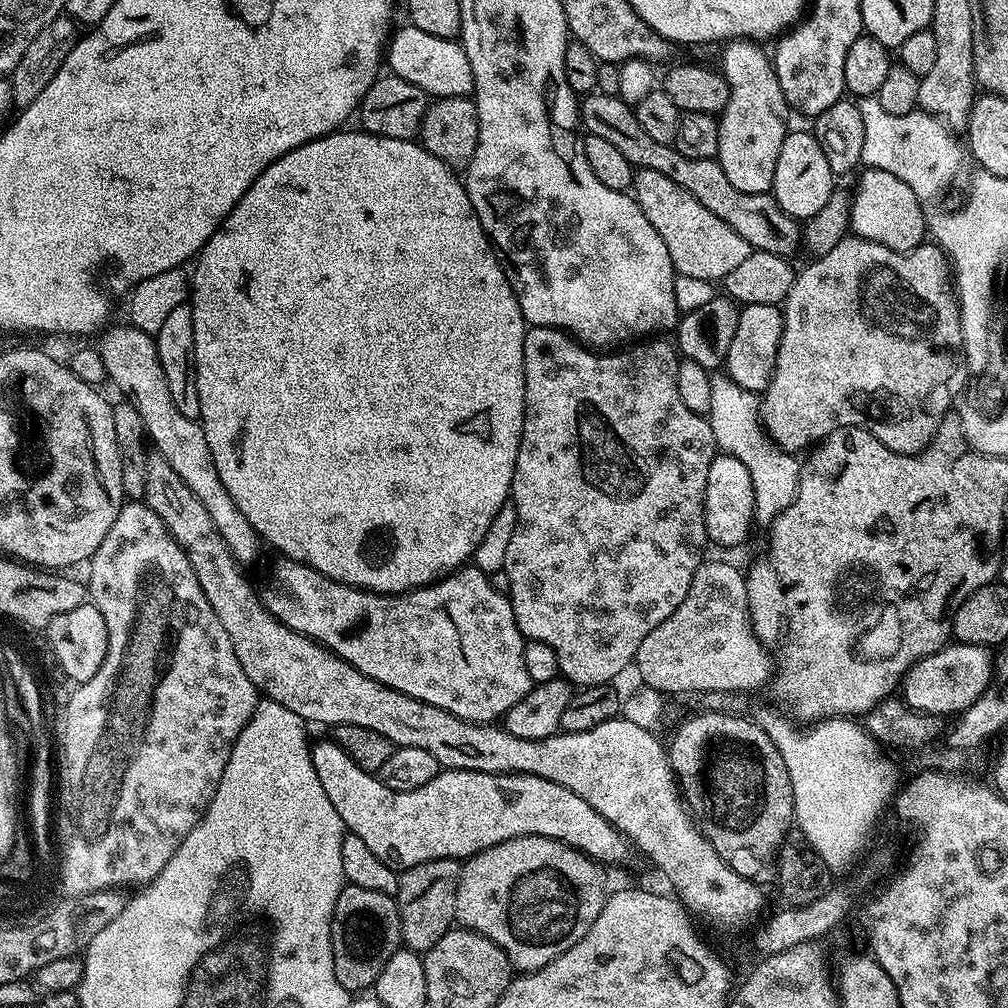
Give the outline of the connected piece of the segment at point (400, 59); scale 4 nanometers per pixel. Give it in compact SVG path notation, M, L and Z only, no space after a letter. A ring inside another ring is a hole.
M397 27L391 33L386 45L386 64L392 67L389 68L391 75L418 86L432 98L471 97L475 93L474 70L470 70L470 58L466 58L466 50L459 39L434 38L423 30L403 27Z

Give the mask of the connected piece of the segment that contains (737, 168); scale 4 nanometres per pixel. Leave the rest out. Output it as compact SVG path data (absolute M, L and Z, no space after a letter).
M734 40L727 45L724 52L724 68L722 75L728 83L728 101L724 111L719 113L718 150L715 159L720 161L722 174L726 179L746 194L771 193L774 182L774 166L778 166L778 154L782 150L782 142L786 135L784 120L780 116L789 115L790 109L782 94L782 86L778 86L776 65L771 59L764 57L764 52L757 43L749 40Z

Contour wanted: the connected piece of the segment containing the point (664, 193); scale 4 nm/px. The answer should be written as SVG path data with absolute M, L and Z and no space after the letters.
M635 169L630 192L642 214L646 214L650 226L658 230L658 238L666 242L672 267L681 276L723 281L734 266L739 266L754 251L746 238L738 238L738 234L734 234L718 214L710 214L694 194L682 190L678 182L666 178L666 174L658 174L658 170Z

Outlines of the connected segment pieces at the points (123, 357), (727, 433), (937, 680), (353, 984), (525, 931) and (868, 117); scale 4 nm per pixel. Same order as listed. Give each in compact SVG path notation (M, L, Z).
M123 322L112 328L98 342L105 374L109 381L116 383L120 392L125 392L127 403L138 410L144 423L144 431L151 447L174 466L174 474L190 486L194 498L202 502L202 507L210 513L211 520L222 536L233 559L241 566L252 564L260 556L262 541L260 536L246 522L246 514L234 506L234 498L226 494L226 486L222 486L222 478L218 478L218 470L212 461L210 450L206 446L206 434L197 421L186 418L186 414L178 411L178 406L170 398L170 386L166 386L166 374L162 374L162 362L158 362L156 341L149 333L132 327L131 323Z
M727 374L712 376L710 386L710 410L707 418L714 430L717 449L725 456L738 458L746 470L750 470L750 482L754 482L756 516L774 518L790 502L794 502L798 490L801 461L791 452L779 448L764 428L760 419L760 400L757 393L746 390Z
M952 642L912 665L902 681L902 699L917 712L929 712L941 718L955 717L963 714L988 689L993 671L994 656L989 649Z
M345 883L338 894L338 902L334 902L332 915L332 949L334 950L334 978L350 994L360 994L371 989L376 983L378 974L382 974L382 966L390 962L390 958L402 946L400 939L400 915L395 899L386 894L378 894L378 890L365 890L363 886Z
M519 836L518 838L510 838L501 844L490 846L486 850L482 850L476 856L469 856L463 861L460 870L460 880L456 884L456 919L455 923L462 928L469 928L471 932L482 934L486 938L493 940L506 954L506 958L512 963L513 969L517 973L536 972L542 966L549 964L554 958L558 958L558 954L562 954L566 950L570 950L570 946L574 946L574 942L578 942L578 938L582 938L586 934L586 930L590 930L590 926L594 922L594 918L598 918L598 914L602 910L606 899L606 891L604 892L604 872L599 863L592 857L581 852L579 848L572 848L569 844L563 844L560 840L554 838L546 838L545 836Z
M861 96L858 103L862 112L862 127L866 130L866 138L862 141L862 161L868 168L886 170L886 174L902 178L902 182L918 194L936 192L951 178L956 144L952 141L953 133L935 116L915 110L898 117L887 113L876 96Z

